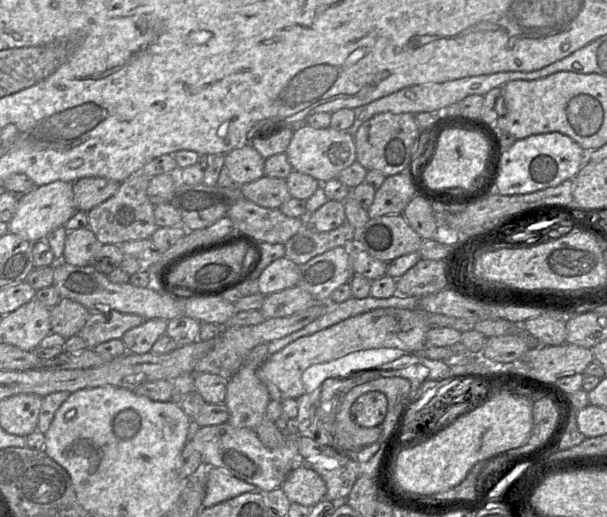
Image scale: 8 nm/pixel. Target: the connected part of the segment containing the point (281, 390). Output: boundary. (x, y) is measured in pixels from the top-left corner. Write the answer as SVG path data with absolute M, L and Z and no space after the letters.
M378 308L350 317L312 335L303 336L267 357L256 370L271 400L282 402L305 394L303 373L312 365L330 362L350 353L379 348L396 348L419 353L427 345L428 313L422 310Z

